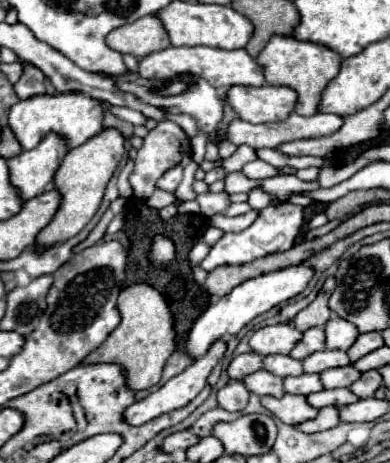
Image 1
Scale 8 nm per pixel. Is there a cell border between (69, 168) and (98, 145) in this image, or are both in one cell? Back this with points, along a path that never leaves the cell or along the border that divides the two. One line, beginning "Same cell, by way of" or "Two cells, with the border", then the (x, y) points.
Same cell, by way of (85, 156)

